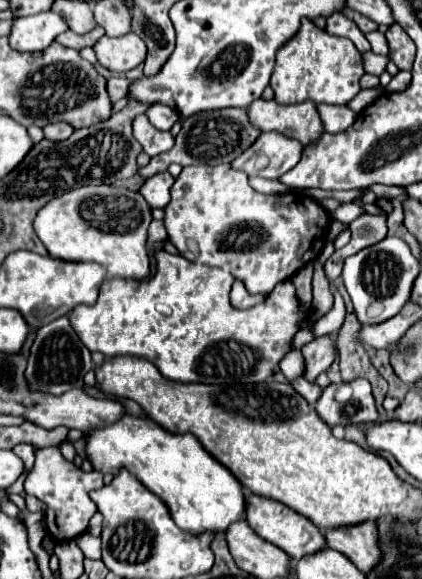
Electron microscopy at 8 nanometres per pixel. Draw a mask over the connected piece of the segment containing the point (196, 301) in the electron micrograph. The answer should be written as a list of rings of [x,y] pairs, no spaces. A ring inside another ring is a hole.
[[[155,250],[155,274],[149,278],[149,280],[143,280],[143,282],[137,282],[137,280],[123,280],[123,278],[107,278],[101,286],[101,292],[99,292],[99,298],[95,304],[91,306],[77,306],[75,310],[69,312],[69,318],[71,318],[71,326],[75,326],[75,332],[79,334],[79,340],[91,350],[91,352],[101,352],[105,354],[107,358],[115,358],[115,356],[137,356],[137,358],[145,358],[149,362],[153,362],[159,372],[169,378],[169,380],[175,380],[175,382],[203,382],[203,384],[245,384],[245,382],[251,382],[251,384],[257,384],[257,382],[265,382],[277,368],[279,360],[291,350],[289,342],[293,338],[293,334],[299,330],[299,322],[305,318],[303,312],[301,312],[301,306],[299,306],[299,300],[295,296],[295,288],[289,280],[285,282],[279,282],[279,286],[275,286],[275,290],[271,292],[271,296],[263,302],[263,304],[257,304],[257,306],[251,306],[247,310],[237,310],[229,304],[229,290],[231,290],[231,284],[233,284],[233,274],[227,272],[227,270],[221,270],[221,268],[207,268],[199,262],[187,262],[183,256],[173,256],[165,250]]]

